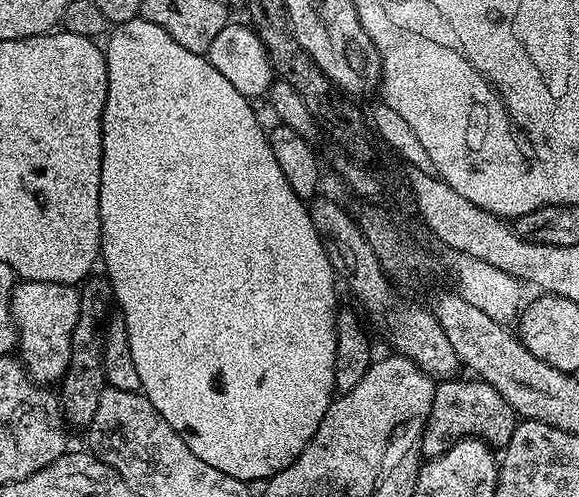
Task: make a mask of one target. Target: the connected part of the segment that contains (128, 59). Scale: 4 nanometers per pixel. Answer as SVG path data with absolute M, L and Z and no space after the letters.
M143 18L130 19L118 24L106 36L105 54L107 56L107 96L105 97L105 109L103 110L103 156L101 157L101 189L99 190L99 216L101 217L101 263L107 266L105 278L111 284L111 293L114 302L117 304L118 314L122 315L125 321L125 329L129 333L129 349L133 353L133 361L137 364L137 373L141 377L141 391L146 395L147 400L169 421L169 425L201 457L201 461L213 465L213 469L221 469L221 473L229 473L229 477L237 477L244 481L252 479L269 480L277 473L284 471L309 445L313 433L317 433L317 425L321 425L321 417L329 409L331 400L336 394L334 383L334 347L335 347L335 318L337 304L335 305L335 283L337 276L335 270L331 268L331 258L323 248L323 238L317 233L317 229L311 220L311 213L308 204L299 198L293 189L289 189L289 181L285 181L285 173L281 173L281 168L277 166L277 160L273 157L273 149L267 140L268 132L263 131L259 124L259 119L255 116L252 100L246 95L237 93L233 85L222 75L220 71L207 59L206 55L189 53L185 45L177 45L161 25L153 25L153 21L145 21Z

